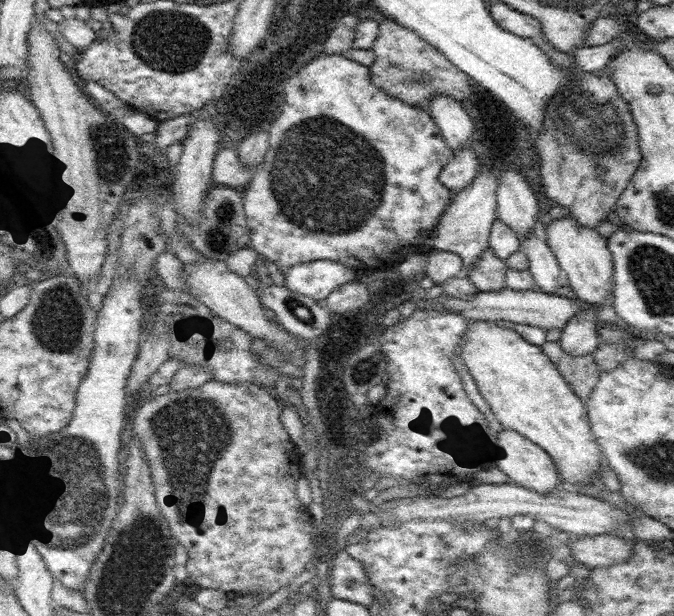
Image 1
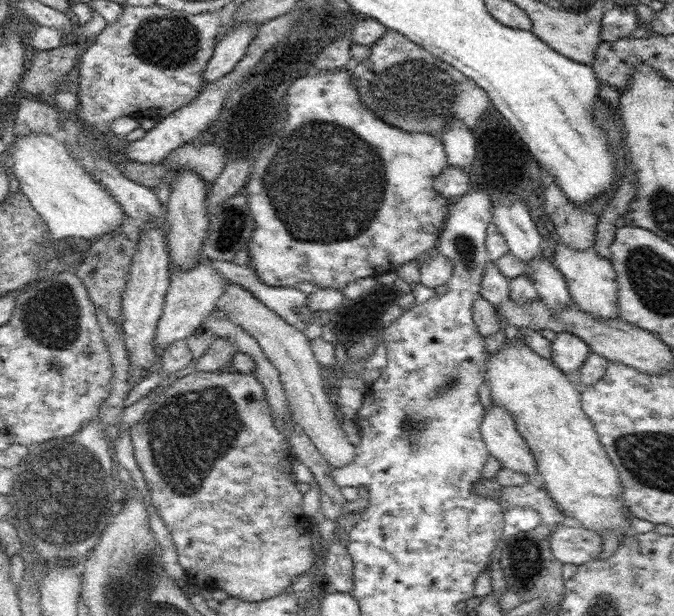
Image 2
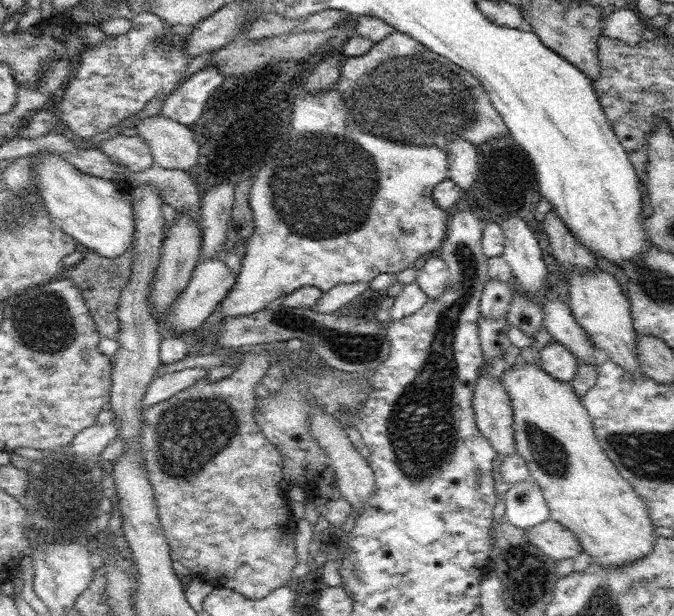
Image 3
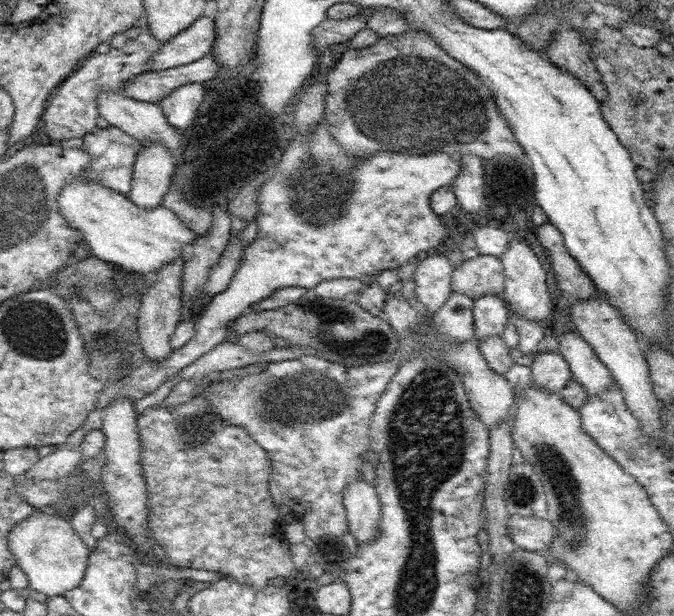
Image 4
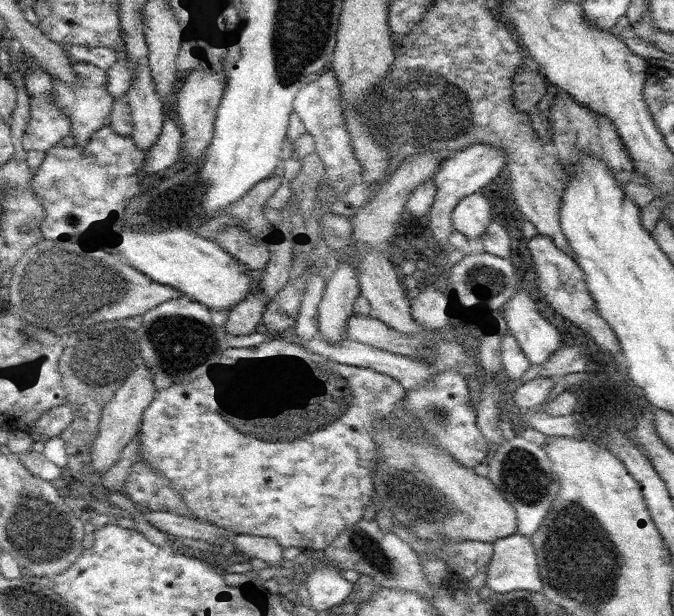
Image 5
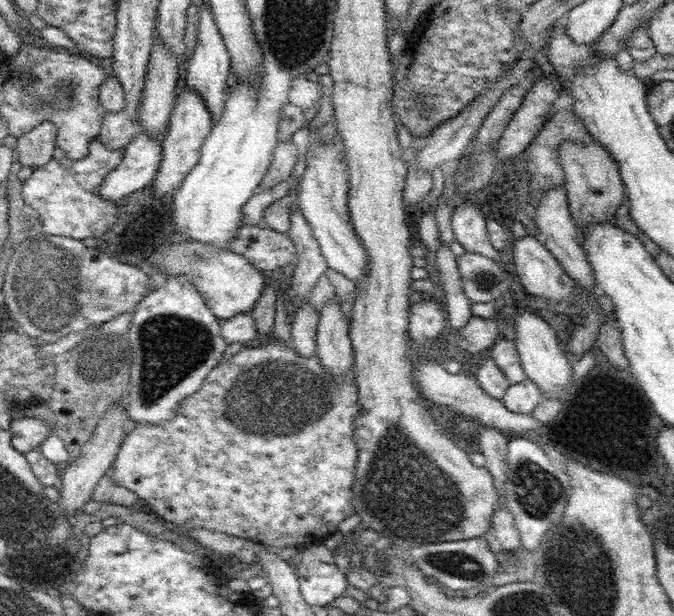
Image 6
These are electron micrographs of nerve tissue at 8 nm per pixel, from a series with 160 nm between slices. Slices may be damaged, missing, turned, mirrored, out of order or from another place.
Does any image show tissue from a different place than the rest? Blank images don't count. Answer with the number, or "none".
none

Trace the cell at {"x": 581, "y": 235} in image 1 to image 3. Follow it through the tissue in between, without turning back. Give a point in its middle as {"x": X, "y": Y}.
{"x": 597, "y": 301}

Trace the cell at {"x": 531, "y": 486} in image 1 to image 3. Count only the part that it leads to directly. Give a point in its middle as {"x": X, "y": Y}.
{"x": 493, "y": 412}

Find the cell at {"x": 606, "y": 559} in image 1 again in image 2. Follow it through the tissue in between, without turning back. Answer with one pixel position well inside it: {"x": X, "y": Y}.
{"x": 572, "y": 544}

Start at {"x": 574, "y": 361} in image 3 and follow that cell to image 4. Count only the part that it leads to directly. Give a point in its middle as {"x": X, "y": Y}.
{"x": 551, "y": 371}

